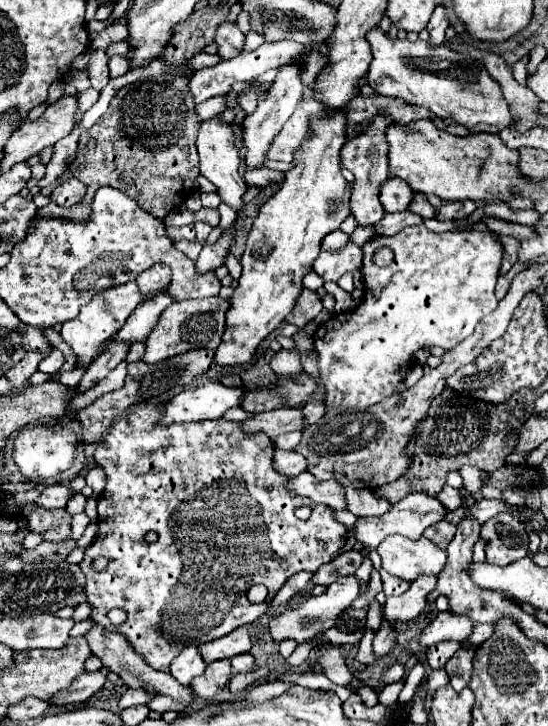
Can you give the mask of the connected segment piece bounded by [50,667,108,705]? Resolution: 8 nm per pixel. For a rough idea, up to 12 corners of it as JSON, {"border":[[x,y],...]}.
{"border":[[106,667],[76,677],[50,699],[54,705],[84,703],[104,683]]}

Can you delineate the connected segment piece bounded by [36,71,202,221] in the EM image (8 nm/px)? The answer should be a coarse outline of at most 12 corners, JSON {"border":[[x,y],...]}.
{"border":[[186,77],[122,87],[60,181],[102,185],[164,219],[196,189],[202,119]]}

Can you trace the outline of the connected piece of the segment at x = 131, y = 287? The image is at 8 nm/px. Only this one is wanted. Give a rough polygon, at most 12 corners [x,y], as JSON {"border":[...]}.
{"border":[[136,281],[84,305],[60,335],[82,365],[122,329],[142,301]]}

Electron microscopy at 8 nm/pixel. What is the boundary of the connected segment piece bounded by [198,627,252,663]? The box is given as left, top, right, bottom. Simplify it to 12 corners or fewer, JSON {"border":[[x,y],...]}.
{"border":[[238,627],[226,637],[204,643],[206,663],[232,659],[252,647],[248,631]]}

